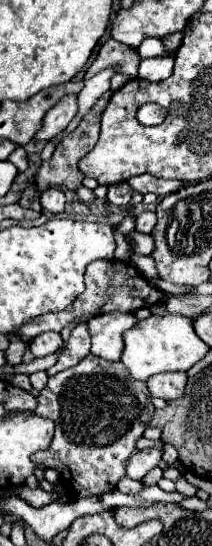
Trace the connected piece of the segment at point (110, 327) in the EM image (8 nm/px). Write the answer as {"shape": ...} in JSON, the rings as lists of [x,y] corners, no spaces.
{"shape":[[[116,313],[116,315],[98,315],[88,321],[92,335],[92,353],[106,361],[120,361],[124,351],[124,331],[136,327],[138,317]]]}

